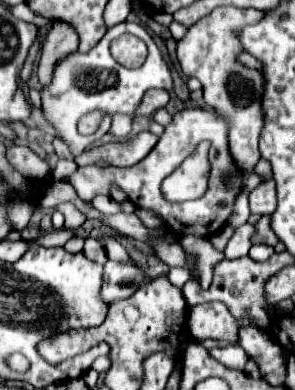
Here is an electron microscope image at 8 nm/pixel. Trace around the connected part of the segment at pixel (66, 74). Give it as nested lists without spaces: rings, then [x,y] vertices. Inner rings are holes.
[[[123,21],[123,23],[117,23],[113,27],[107,29],[105,37],[87,53],[81,53],[81,51],[75,51],[71,53],[69,57],[63,57],[57,65],[55,65],[55,71],[53,71],[53,79],[49,85],[45,85],[41,89],[41,111],[47,119],[47,123],[53,125],[53,129],[57,131],[57,137],[63,139],[69,147],[69,151],[73,153],[73,157],[81,155],[85,151],[85,147],[89,147],[91,143],[95,143],[97,139],[101,139],[107,131],[109,131],[109,125],[111,125],[111,115],[107,115],[101,123],[101,127],[89,135],[89,137],[83,137],[77,133],[77,121],[93,111],[93,109],[103,109],[107,113],[127,113],[127,115],[135,115],[143,95],[147,89],[153,89],[153,87],[161,87],[161,89],[171,89],[173,87],[173,79],[171,79],[171,71],[159,51],[159,47],[155,45],[155,41],[151,39],[151,35],[137,23],[131,23],[131,21]],[[121,33],[135,33],[139,39],[143,39],[149,47],[149,55],[147,55],[147,61],[137,67],[137,69],[127,69],[123,65],[119,65],[113,57],[111,57],[111,51],[109,51],[109,43],[119,37]]]

